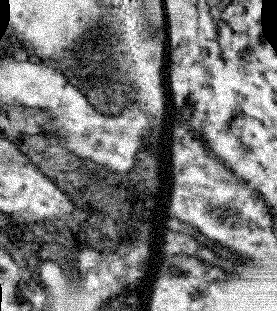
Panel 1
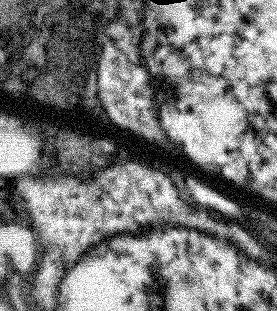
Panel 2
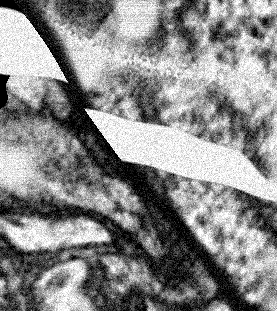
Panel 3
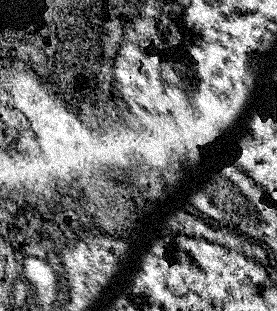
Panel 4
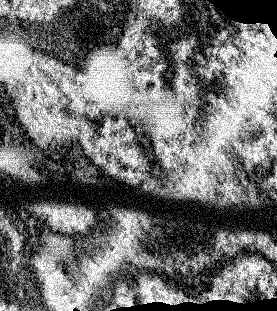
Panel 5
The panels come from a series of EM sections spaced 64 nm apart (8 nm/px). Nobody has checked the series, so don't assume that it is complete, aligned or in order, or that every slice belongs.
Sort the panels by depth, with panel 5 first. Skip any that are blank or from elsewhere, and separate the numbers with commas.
5, 3, 1, 4, 2

